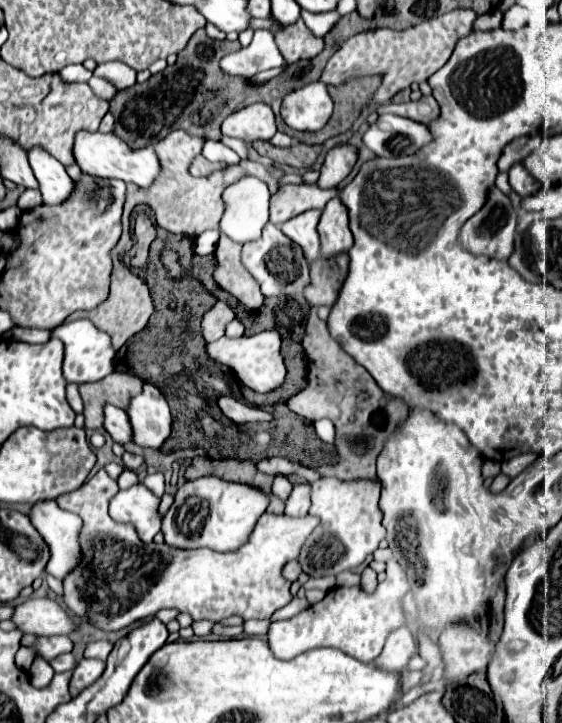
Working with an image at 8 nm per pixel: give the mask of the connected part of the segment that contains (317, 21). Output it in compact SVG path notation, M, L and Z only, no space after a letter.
M301 9L301 19L305 21L305 25L317 35L317 37L323 37L323 33L327 29L333 27L333 21L337 23L339 19L339 13L337 11L325 11L325 13L311 13L311 11L305 11Z

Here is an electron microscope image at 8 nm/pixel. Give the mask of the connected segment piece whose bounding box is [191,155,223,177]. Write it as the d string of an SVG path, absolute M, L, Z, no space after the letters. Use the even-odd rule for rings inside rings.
M199 155L199 157L191 163L191 175L195 175L195 177L206 176L219 168L223 168L222 166L223 164L221 163L211 163L211 161L207 161L203 155Z

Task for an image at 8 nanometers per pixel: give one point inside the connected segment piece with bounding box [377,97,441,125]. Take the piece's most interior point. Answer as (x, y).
(425, 110)

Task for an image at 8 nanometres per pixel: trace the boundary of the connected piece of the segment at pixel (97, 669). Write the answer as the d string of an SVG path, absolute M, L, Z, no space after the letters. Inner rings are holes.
M81 659L77 667L73 669L73 677L69 683L69 693L71 697L77 697L83 689L93 685L105 671L105 661L101 659Z

